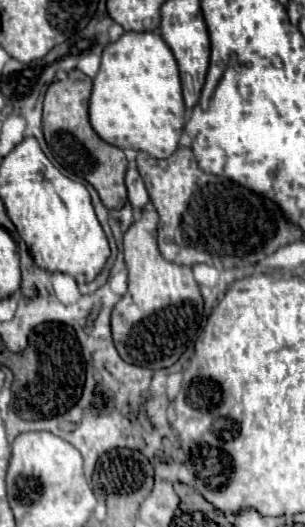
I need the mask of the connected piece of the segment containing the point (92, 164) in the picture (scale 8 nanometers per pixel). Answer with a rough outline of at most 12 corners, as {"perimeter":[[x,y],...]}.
{"perimeter":[[92,80],[48,86],[44,138],[54,160],[92,184],[106,208],[126,204],[120,148],[88,122]]}

